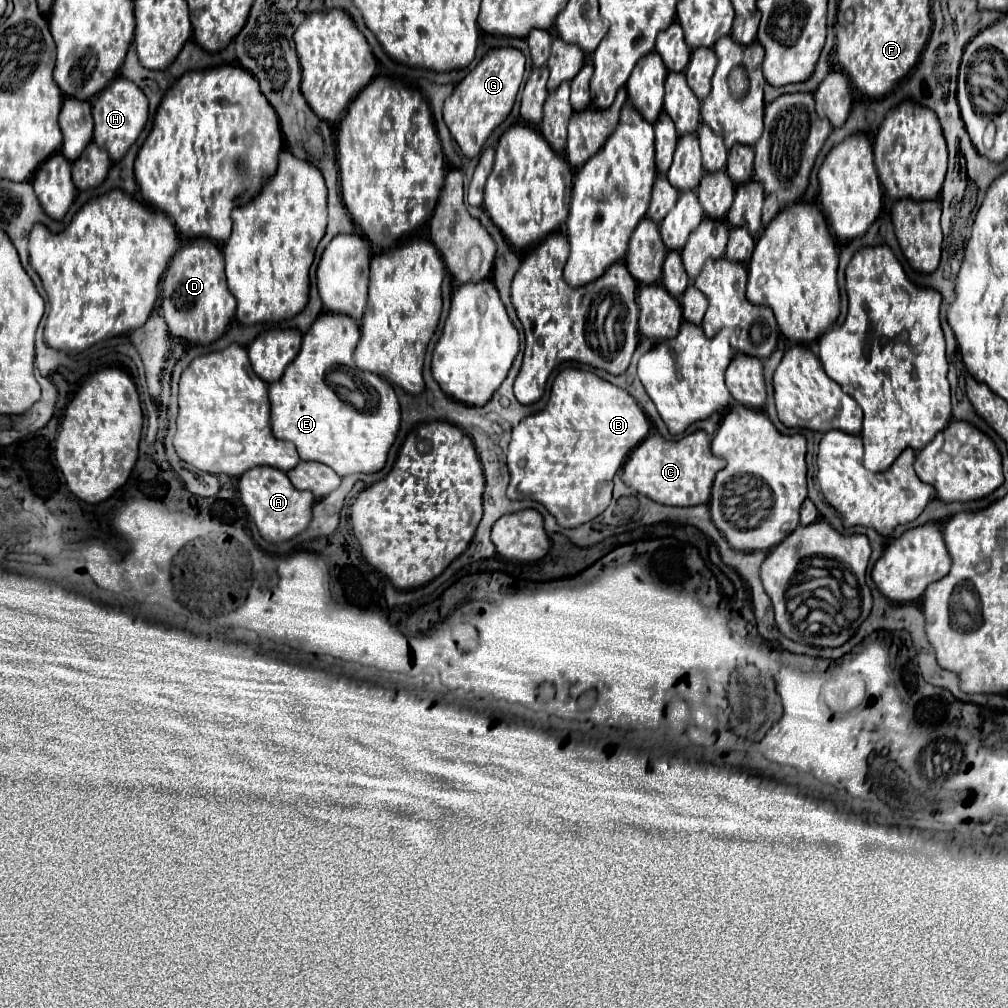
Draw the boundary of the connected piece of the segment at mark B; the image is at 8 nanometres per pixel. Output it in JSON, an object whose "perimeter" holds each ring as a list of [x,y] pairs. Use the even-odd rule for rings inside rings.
{"perimeter":[[[564,369],[552,383],[548,405],[530,417],[524,417],[512,431],[508,449],[510,499],[534,499],[556,517],[562,527],[578,527],[602,513],[612,499],[612,479],[628,453],[650,433],[646,413],[624,389],[582,369]]]}

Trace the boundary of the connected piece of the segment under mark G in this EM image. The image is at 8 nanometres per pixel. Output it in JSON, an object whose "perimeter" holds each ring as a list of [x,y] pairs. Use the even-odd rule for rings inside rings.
{"perimeter":[[[514,47],[490,49],[478,61],[478,65],[472,71],[468,71],[468,75],[454,87],[452,95],[446,99],[444,121],[466,157],[470,157],[470,159],[476,157],[482,151],[490,133],[512,111],[514,101],[516,101],[516,93],[522,83],[524,63],[526,63],[524,53]]]}

